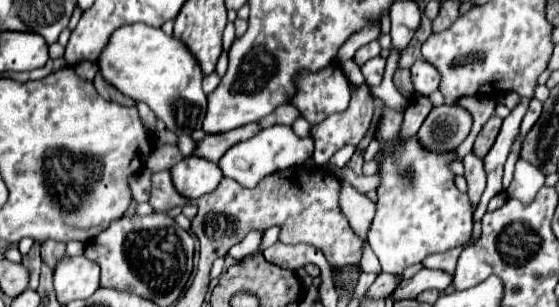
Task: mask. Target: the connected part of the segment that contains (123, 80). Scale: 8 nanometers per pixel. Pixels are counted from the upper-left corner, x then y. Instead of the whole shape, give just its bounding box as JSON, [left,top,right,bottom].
[98,23,206,135]

